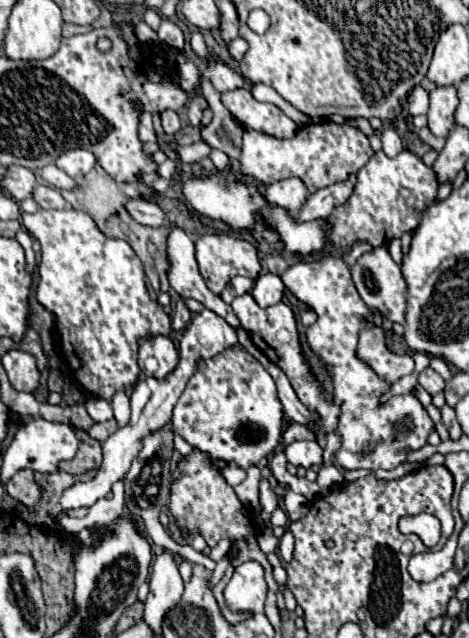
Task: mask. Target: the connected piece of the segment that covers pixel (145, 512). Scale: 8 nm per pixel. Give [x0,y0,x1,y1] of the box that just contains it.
[125,426,215,571]

